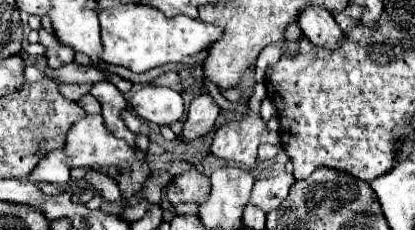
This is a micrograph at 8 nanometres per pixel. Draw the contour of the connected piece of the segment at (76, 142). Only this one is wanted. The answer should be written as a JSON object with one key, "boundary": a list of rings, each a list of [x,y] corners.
{"boundary":[[[91,114],[71,126],[65,150],[71,168],[93,164],[125,166],[133,160],[133,150],[105,128],[103,116]]]}

